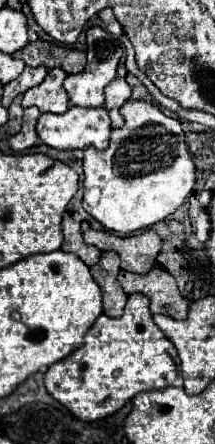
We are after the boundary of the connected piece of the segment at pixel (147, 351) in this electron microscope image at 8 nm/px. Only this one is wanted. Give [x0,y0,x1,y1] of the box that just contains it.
[44,293,182,421]

